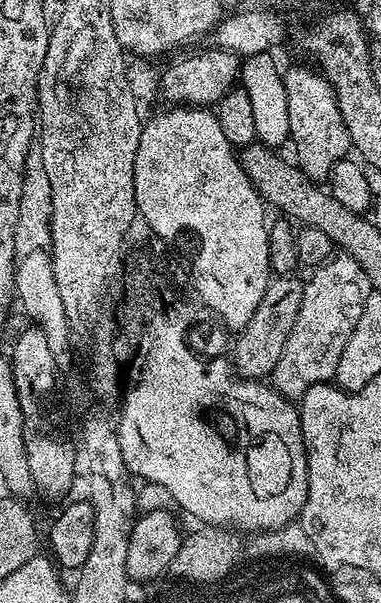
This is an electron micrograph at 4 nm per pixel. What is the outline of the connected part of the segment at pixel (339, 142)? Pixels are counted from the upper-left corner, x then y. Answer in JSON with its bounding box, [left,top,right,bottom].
[283,65,351,183]

